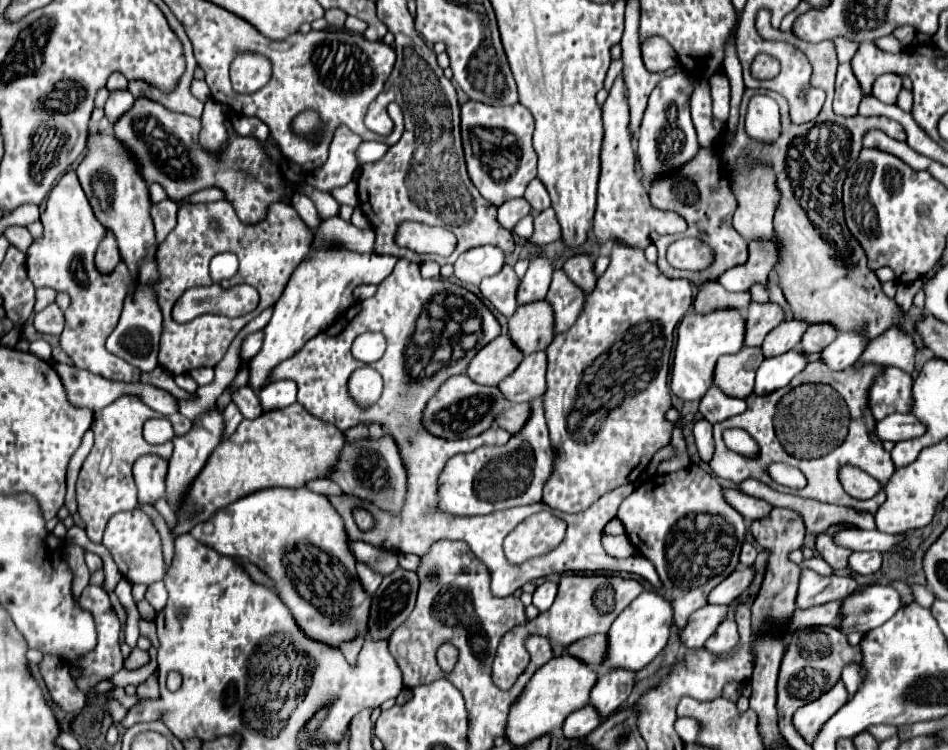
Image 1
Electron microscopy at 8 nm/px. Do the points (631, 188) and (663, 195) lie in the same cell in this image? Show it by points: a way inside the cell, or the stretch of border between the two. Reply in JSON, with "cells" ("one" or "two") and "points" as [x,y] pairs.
{"cells":"two","points":[[647,189],[649,201],[653,207],[678,213],[686,221],[686,231],[682,235],[661,235],[652,232],[652,242]]}

